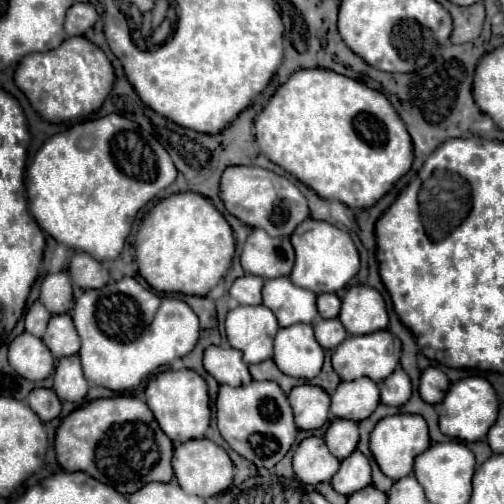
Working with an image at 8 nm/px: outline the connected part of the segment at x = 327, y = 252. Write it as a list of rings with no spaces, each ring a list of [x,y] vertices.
[[[307,219],[291,235],[291,243],[295,247],[297,259],[295,259],[295,267],[289,277],[293,279],[293,283],[297,283],[303,289],[313,291],[315,295],[343,291],[347,287],[347,283],[359,271],[359,253],[357,253],[353,239],[349,237],[347,231],[343,231],[331,223]]]

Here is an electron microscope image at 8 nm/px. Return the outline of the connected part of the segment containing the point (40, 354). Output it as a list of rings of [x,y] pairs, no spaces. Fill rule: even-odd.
[[[21,333],[9,345],[9,365],[29,381],[43,381],[53,373],[55,359],[39,337]]]

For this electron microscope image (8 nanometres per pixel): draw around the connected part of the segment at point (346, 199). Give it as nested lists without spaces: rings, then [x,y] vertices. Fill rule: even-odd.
[[[299,69],[269,99],[255,119],[255,137],[261,153],[295,175],[323,199],[337,199],[355,209],[373,207],[401,179],[413,163],[413,141],[387,97],[361,81],[329,69]]]

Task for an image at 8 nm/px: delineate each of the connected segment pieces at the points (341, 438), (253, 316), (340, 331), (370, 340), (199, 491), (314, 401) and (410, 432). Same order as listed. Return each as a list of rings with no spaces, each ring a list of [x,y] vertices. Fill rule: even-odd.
[[[335,419],[325,435],[329,451],[339,459],[347,459],[359,443],[359,427],[357,423],[349,423],[349,419]]]
[[[265,305],[235,307],[227,313],[225,333],[233,349],[243,353],[245,363],[261,363],[273,355],[273,339],[279,323]]]
[[[319,319],[313,325],[313,329],[315,329],[317,343],[323,349],[335,349],[347,337],[347,331],[339,319]]]
[[[375,331],[369,335],[349,335],[349,339],[345,339],[345,343],[337,347],[337,351],[333,351],[331,361],[333,361],[333,369],[343,381],[369,377],[371,381],[381,383],[385,377],[389,377],[397,369],[399,357],[401,357],[401,341],[389,331]]]
[[[193,439],[185,441],[175,447],[173,455],[173,471],[181,485],[181,489],[189,495],[197,495],[203,499],[215,497],[223,493],[233,483],[233,461],[227,455],[227,451],[219,445],[215,445],[209,439]]]
[[[297,385],[289,393],[295,425],[305,431],[319,429],[329,419],[329,395],[321,387]]]
[[[399,413],[399,415],[393,415],[393,417],[385,417],[375,425],[375,429],[371,431],[369,445],[371,445],[373,457],[375,457],[377,465],[381,467],[381,471],[387,477],[391,477],[393,481],[397,481],[397,479],[403,479],[403,477],[413,473],[415,457],[421,455],[431,445],[431,441],[429,441],[427,423],[421,415]]]

